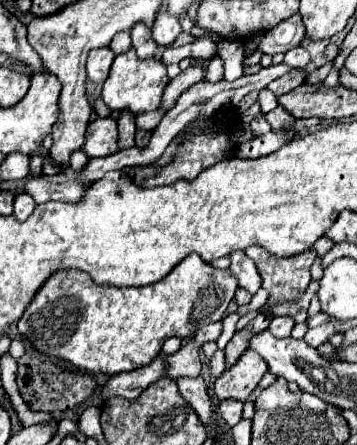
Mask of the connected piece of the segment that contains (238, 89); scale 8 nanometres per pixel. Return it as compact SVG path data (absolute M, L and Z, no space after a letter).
M271 64L271 66L267 66L267 68L261 68L257 74L253 74L253 76L241 76L241 78L235 80L235 82L227 82L227 80L221 80L221 82L217 82L217 84L213 84L213 82L197 82L197 84L193 84L191 88L187 88L187 90L181 94L181 98L177 100L177 104L175 104L171 110L165 112L165 116L161 118L159 126L151 132L151 140L149 140L147 146L143 146L143 148L135 146L135 148L119 150L119 152L115 152L115 154L111 154L111 156L91 158L91 160L79 170L79 174L75 174L75 178L79 178L79 180L91 184L91 182L97 182L99 178L103 178L109 170L123 170L123 168L127 168L127 166L137 166L137 164L139 164L139 166L141 166L141 164L153 164L153 162L167 150L169 142L171 142L189 122L193 122L195 118L203 116L203 114L205 114L205 116L211 116L211 114L215 114L215 112L221 110L221 108L237 106L245 94L249 94L249 92L253 92L253 90L265 88L271 80L281 78L283 74L287 74L287 72L291 72L291 70L301 70L301 68L291 68L291 66L287 66L287 64Z

